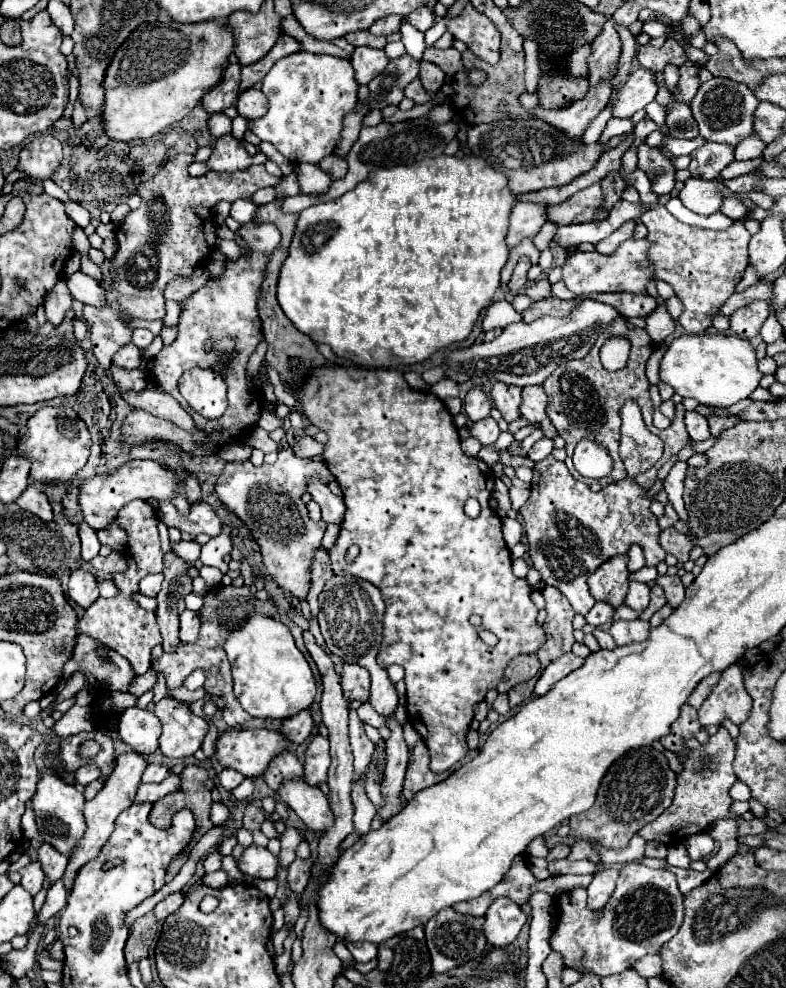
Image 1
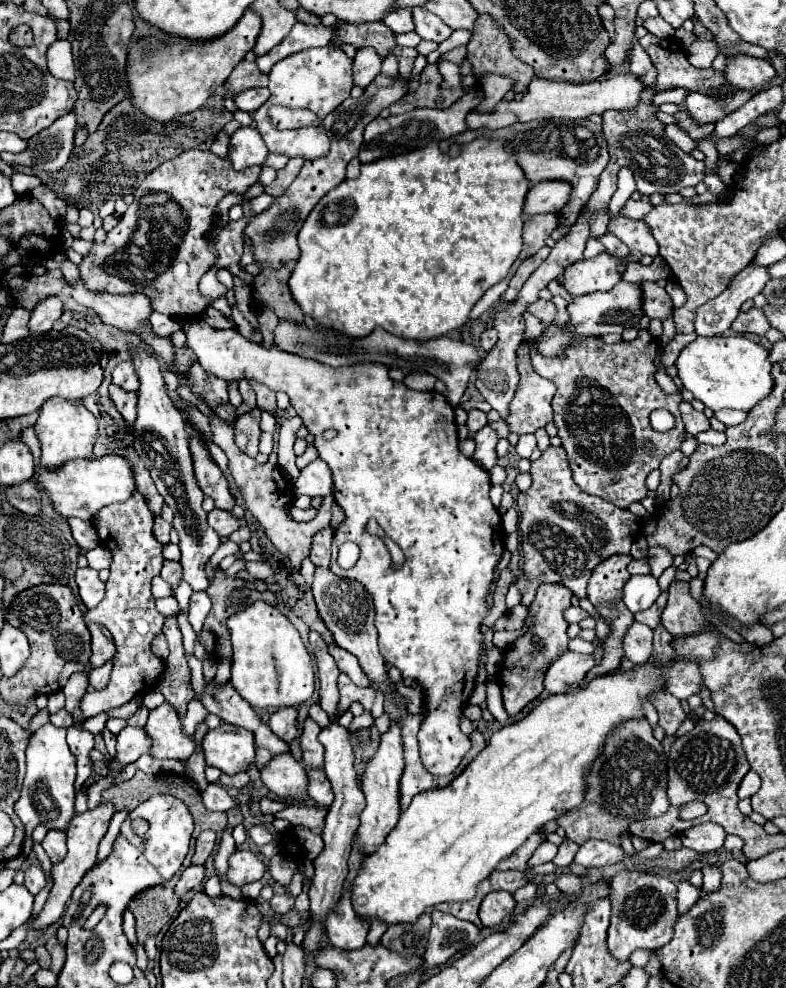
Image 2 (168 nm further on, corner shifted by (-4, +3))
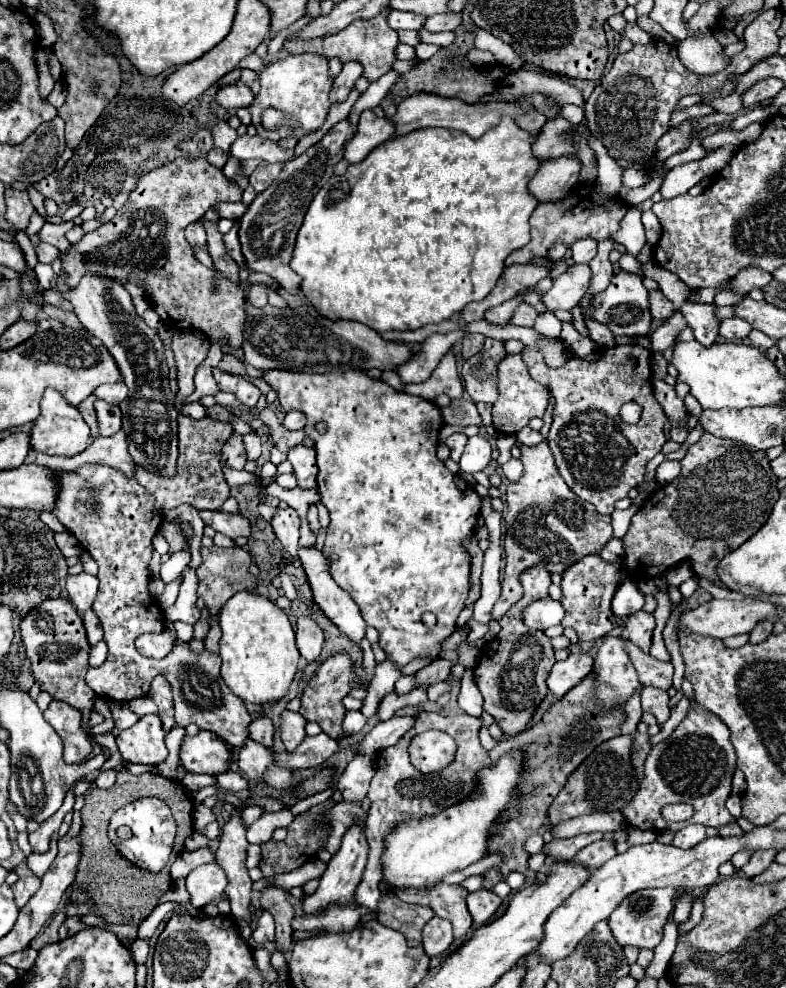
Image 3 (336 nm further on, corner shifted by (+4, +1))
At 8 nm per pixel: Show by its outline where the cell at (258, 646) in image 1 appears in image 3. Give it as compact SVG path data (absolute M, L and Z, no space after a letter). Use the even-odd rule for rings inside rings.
M238 591L220 609L220 627L224 683L246 703L270 703L282 699L294 681L300 661L288 615L276 603L258 593Z

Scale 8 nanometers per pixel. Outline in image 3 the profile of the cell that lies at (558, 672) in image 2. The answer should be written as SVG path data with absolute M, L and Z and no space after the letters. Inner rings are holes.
M570 653L566 661L554 663L550 675L548 675L548 689L550 693L562 697L572 687L576 687L586 675L592 671L592 657L588 653Z

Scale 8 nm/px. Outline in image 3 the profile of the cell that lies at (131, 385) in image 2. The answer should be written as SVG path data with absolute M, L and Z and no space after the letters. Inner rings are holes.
M106 383L106 385L98 387L94 391L94 395L96 395L96 399L102 399L102 401L106 401L110 405L120 405L126 399L128 389L126 389L124 383L116 383L116 385L114 383Z

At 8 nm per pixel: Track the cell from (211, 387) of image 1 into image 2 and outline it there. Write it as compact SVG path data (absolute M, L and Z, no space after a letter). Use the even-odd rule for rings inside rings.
M200 317L186 319L182 323L182 329L186 331L186 337L188 337L186 345L194 351L196 359L200 361L202 369L208 375L214 375L214 377L220 377L220 379L226 379L226 381L230 381L230 379L252 379L252 381L258 381L258 383L270 387L272 391L284 391L290 397L290 405L294 407L294 411L302 417L304 427L316 437L314 445L318 449L318 455L320 455L320 459L324 459L330 465L330 469L334 473L334 497L336 497L336 503L346 513L346 519L336 529L334 539L332 539L332 563L330 563L330 569L336 575L340 575L340 577L348 577L348 579L360 581L370 591L370 595L374 599L374 609L376 609L376 629L378 629L378 635L380 635L378 637L378 645L380 645L382 657L386 659L386 663L398 667L402 671L402 677L408 677L408 679L416 681L422 687L422 693L424 693L424 721L422 721L422 727L420 727L420 733L418 733L422 763L424 763L424 767L432 775L450 775L460 765L462 757L470 749L470 739L460 731L460 717L462 717L462 711L468 705L468 699L470 699L470 695L472 695L472 691L476 687L480 651L484 649L484 633L482 633L480 627L482 627L482 621L486 619L486 615L492 611L492 607L486 601L488 599L488 587L490 587L490 583L494 579L496 565L500 563L500 557L504 553L504 539L506 539L506 533L502 529L502 517L500 517L498 509L492 505L492 501L488 497L488 491L490 491L490 485L492 485L488 471L482 469L482 465L478 465L472 457L462 455L460 449L458 449L458 431L456 431L456 423L454 423L454 409L452 409L452 405L438 391L414 391L414 389L406 387L404 383L392 381L390 375L388 375L388 367L382 365L382 363L358 363L358 365L330 367L330 365L324 365L324 363L314 361L314 359L306 359L306 357L300 357L300 355L294 355L294 353L286 353L282 349L264 349L260 343L252 343L250 339L242 337L236 329L214 329L206 321L202 321ZM326 429L334 429L336 431L336 437L332 441L326 441L322 437L322 433ZM370 519L374 519L384 529L386 537L390 537L402 549L406 561L404 561L404 565L398 571L390 569L392 557L390 557L390 551L388 551L384 539L378 537L378 535L368 535L364 531L364 525ZM346 541L354 541L360 547L360 559L348 571L344 571L338 565L338 561L336 561L338 547L342 543L346 543Z

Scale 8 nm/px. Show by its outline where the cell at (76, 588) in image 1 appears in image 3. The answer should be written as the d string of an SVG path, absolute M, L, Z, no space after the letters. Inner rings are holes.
M78 573L78 575L68 575L66 579L68 599L78 611L86 611L92 607L96 599L96 589L98 589L98 579L94 575Z

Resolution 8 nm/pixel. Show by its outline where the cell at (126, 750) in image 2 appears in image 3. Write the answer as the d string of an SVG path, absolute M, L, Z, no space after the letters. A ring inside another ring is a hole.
M108 769L108 771L104 771L104 773L98 775L96 785L98 785L100 789L110 789L110 787L114 785L114 781L116 781L116 771L114 771L114 769Z

